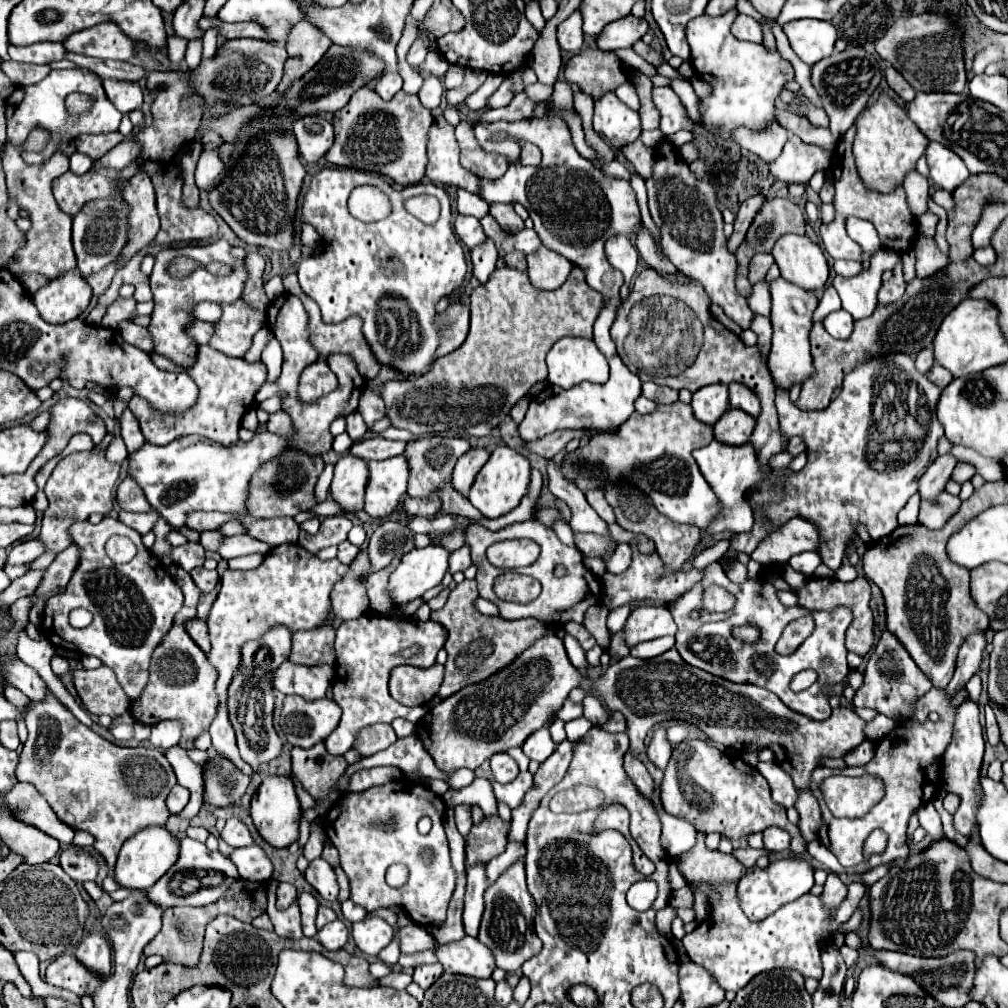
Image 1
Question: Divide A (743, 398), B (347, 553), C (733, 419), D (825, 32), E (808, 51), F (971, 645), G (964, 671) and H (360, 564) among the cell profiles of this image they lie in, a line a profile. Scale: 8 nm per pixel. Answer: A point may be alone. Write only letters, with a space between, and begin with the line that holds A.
A
B
C
D E
F G
H

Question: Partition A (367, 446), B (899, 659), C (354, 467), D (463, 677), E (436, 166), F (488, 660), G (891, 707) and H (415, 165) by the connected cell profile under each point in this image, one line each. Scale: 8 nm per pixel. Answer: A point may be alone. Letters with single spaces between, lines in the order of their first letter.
A
B G
C
D F
E
H

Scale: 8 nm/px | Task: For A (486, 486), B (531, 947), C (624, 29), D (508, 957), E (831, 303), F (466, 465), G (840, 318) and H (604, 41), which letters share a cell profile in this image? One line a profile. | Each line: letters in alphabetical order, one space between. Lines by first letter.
A
B D
C H
E
F
G

